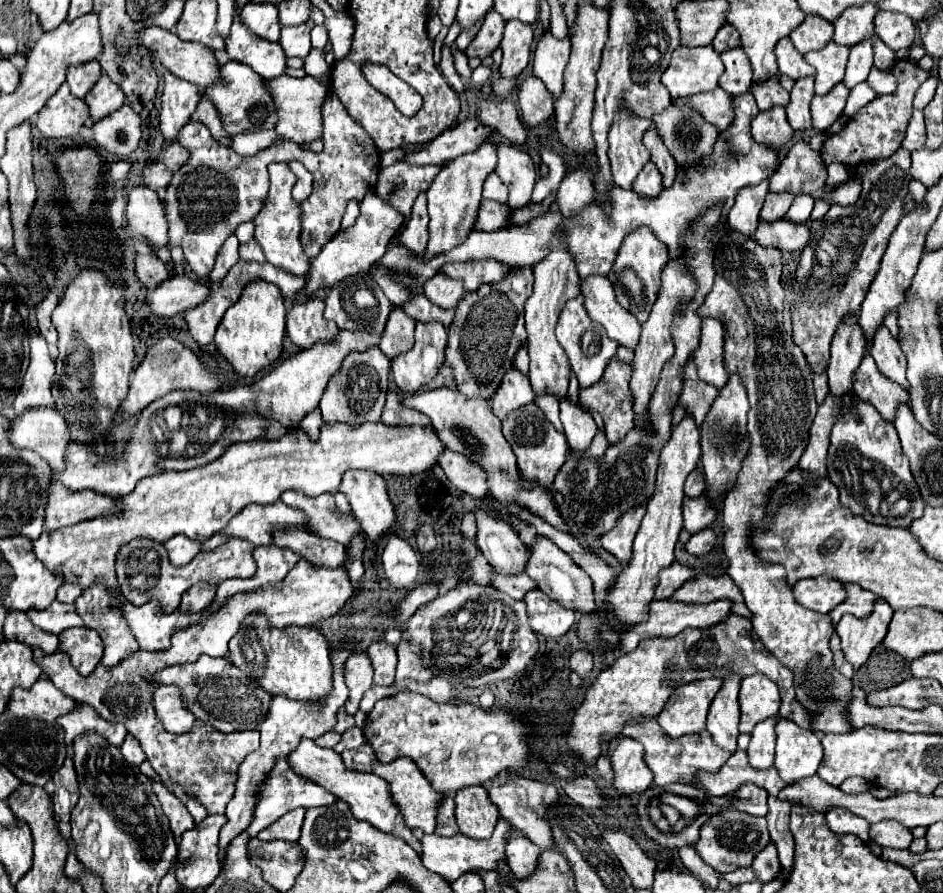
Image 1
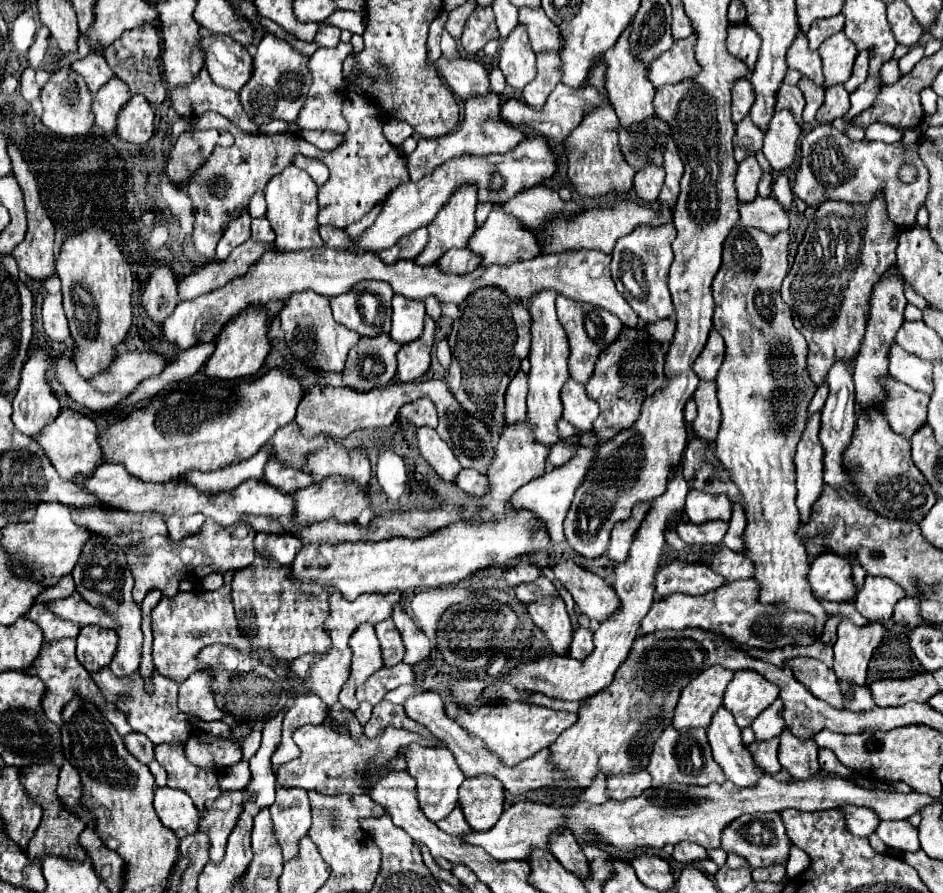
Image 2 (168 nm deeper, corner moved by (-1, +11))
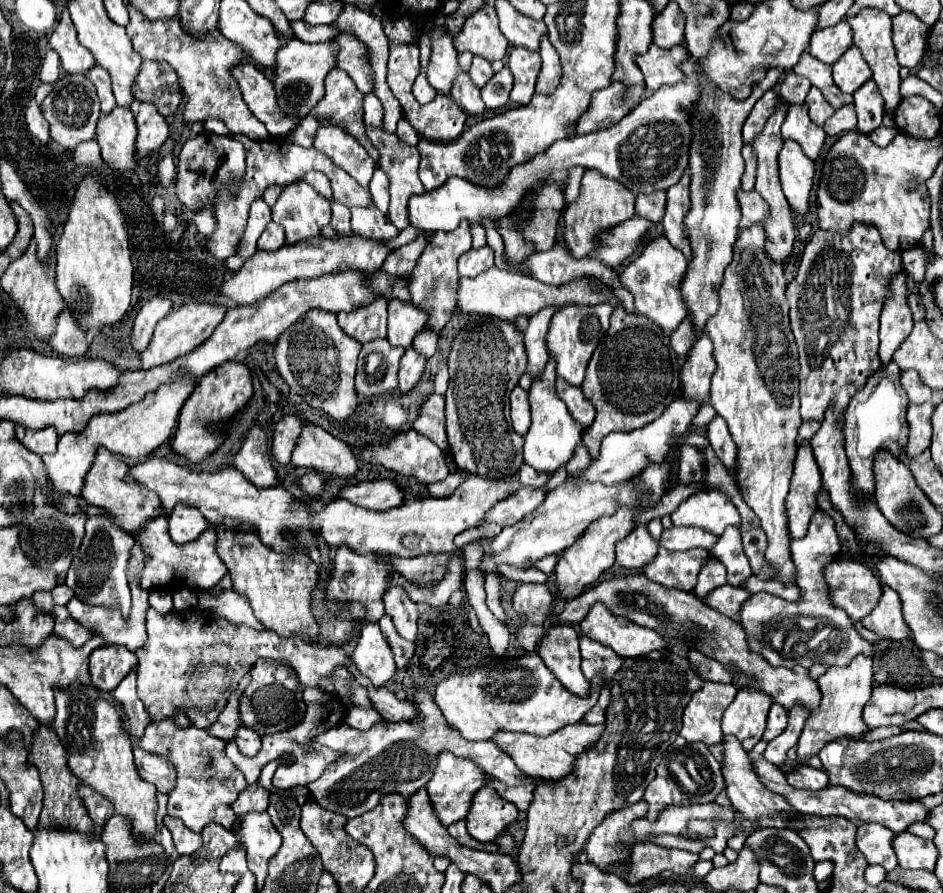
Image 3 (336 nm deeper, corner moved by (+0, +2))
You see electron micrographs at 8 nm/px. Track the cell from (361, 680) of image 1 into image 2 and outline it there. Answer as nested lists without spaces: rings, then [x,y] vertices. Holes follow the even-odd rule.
[[[362,624],[354,636],[350,638],[350,646],[352,646],[352,674],[348,678],[348,682],[342,686],[339,694],[339,701],[342,702],[344,708],[348,710],[356,710],[358,708],[358,700],[354,696],[354,690],[364,684],[376,670],[380,670],[382,664],[382,652],[380,652],[380,644],[374,632],[372,624]]]

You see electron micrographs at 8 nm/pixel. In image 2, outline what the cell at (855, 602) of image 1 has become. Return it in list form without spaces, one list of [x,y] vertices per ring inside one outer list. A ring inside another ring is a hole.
[[[866,576],[854,606],[868,620],[890,620],[898,600],[906,596],[904,588],[886,576]]]

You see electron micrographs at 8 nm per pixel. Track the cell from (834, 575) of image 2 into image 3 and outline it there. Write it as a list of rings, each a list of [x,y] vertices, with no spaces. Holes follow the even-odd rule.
[[[835,559],[825,565],[825,583],[831,603],[845,609],[853,621],[861,621],[881,597],[881,581],[869,567],[853,559]]]

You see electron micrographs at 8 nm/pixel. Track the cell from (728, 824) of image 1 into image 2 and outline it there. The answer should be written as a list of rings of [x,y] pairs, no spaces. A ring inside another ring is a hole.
[[[768,812],[768,814],[746,814],[734,820],[722,834],[722,848],[726,852],[736,852],[744,856],[752,868],[766,868],[770,864],[786,864],[792,842],[786,834],[780,814]]]

